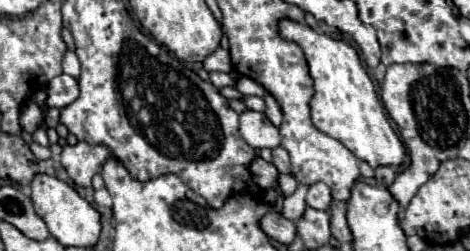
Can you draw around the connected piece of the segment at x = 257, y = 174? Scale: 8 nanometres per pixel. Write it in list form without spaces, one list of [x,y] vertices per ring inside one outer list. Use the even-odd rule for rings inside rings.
[[[260,156],[254,158],[254,162],[250,162],[250,172],[254,174],[254,182],[260,188],[274,188],[276,186],[276,178],[278,178],[278,170],[270,164],[264,162]]]

